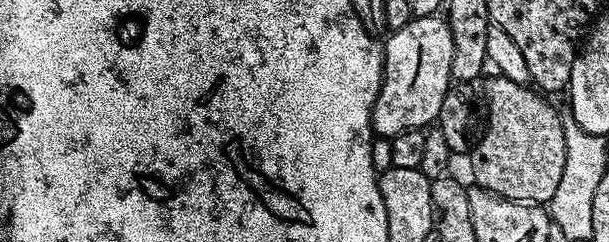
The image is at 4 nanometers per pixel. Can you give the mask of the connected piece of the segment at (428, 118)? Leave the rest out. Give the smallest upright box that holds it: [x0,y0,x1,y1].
[372,17,452,139]

